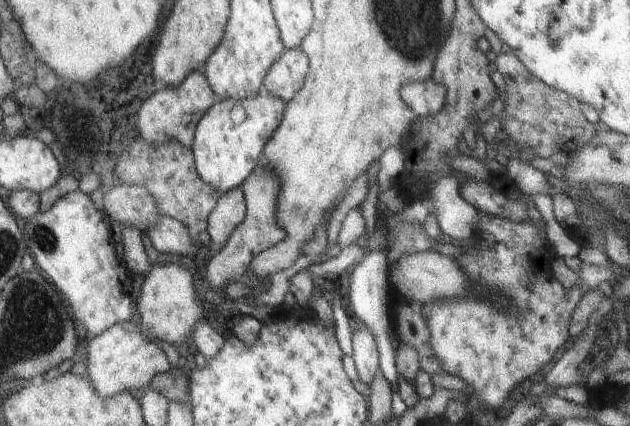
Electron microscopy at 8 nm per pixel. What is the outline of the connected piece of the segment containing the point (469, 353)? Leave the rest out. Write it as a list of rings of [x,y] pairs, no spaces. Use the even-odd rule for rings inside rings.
[[[481,212],[481,223],[473,233],[474,238],[466,240],[464,246],[466,256],[456,257],[458,264],[478,282],[481,287],[490,289],[494,294],[506,295],[513,300],[515,306],[520,308],[520,316],[506,314],[498,306],[488,302],[478,302],[474,299],[443,299],[437,303],[422,305],[423,317],[425,318],[428,330],[430,331],[430,342],[439,358],[444,372],[458,376],[466,384],[469,384],[473,391],[468,394],[468,399],[473,398],[476,403],[486,402],[493,408],[500,406],[503,400],[514,389],[514,386],[524,379],[532,379],[532,376],[543,366],[546,366],[558,348],[566,342],[566,330],[571,320],[572,312],[581,299],[580,283],[574,288],[564,289],[556,279],[552,271],[552,262],[555,257],[554,249],[548,248],[540,240],[540,232],[534,223],[529,219],[525,223],[516,223],[500,217],[490,217]],[[528,282],[534,284],[532,292],[528,290]]]

